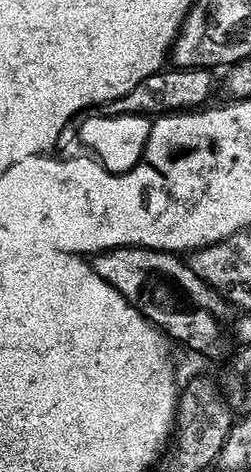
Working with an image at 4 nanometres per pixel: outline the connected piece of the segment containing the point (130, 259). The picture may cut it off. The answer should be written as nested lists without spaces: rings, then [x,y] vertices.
[[[111,248],[97,252],[90,263],[98,278],[114,286],[132,303],[152,307],[152,311],[147,311],[148,319],[163,329],[169,339],[202,352],[212,352],[217,348],[232,306],[198,278],[198,274],[194,274],[192,267],[177,253],[159,252],[153,248]]]

